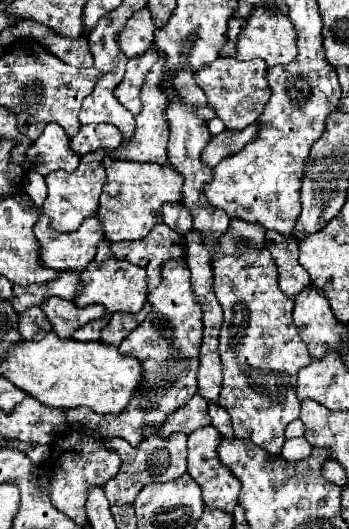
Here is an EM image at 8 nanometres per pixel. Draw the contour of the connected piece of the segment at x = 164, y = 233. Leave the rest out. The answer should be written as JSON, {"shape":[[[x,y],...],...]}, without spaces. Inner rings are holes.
{"shape":[[[157,224],[149,236],[133,242],[115,242],[111,248],[117,258],[147,270],[147,292],[153,292],[161,280],[161,264],[177,254],[183,254],[185,242],[169,226]]]}

